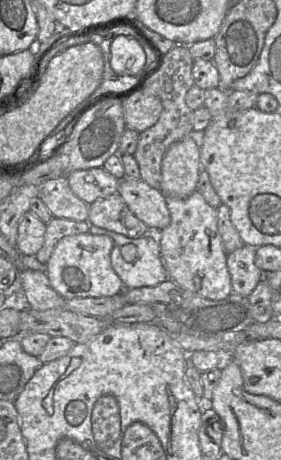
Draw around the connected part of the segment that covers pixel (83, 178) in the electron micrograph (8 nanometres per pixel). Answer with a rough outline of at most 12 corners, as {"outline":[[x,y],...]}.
{"outline":[[103,167],[75,170],[67,179],[88,205],[118,192]]}

